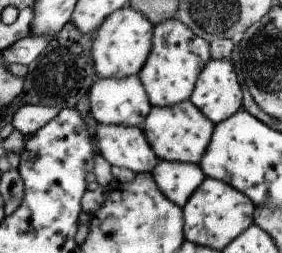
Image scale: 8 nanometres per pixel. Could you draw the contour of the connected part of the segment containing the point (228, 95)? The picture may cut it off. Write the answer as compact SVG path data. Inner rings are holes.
M210 59L198 75L188 100L212 124L241 109L241 84L232 62Z

